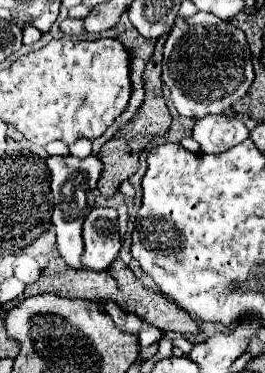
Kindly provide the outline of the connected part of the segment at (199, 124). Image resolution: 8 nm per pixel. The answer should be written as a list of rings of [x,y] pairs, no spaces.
[[[217,114],[195,120],[193,138],[201,144],[203,154],[217,154],[247,140],[249,130],[237,116]]]

